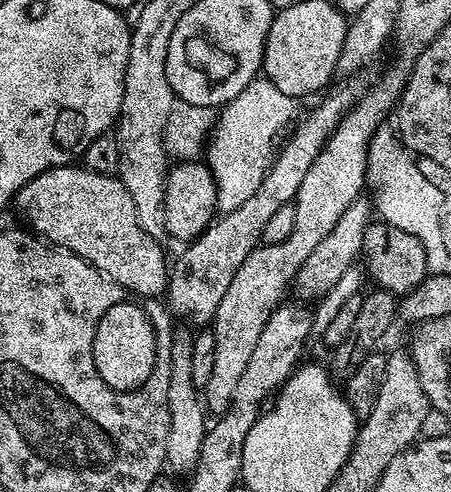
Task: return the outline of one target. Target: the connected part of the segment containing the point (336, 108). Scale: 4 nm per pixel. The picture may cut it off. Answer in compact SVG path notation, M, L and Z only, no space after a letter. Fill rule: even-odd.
M354 79L343 80L340 83L342 85L321 105L316 106L304 121L297 122L299 125L294 134L286 142L281 142L276 160L267 170L266 177L252 199L244 199L240 207L223 212L211 221L199 237L195 237L183 248L186 250L175 261L173 258L168 273L168 308L175 318L183 317L188 324L198 325L194 327L206 327L213 322L216 307L220 307L220 299L224 299L236 271L240 271L240 263L244 263L244 259L248 259L248 255L252 255L252 251L262 244L264 226L269 217L279 207L293 202L294 196L300 191L300 183L304 183L304 175L308 175L312 163L316 163L316 155L320 155L326 140L334 133L334 128L357 103L360 90L356 82Z

